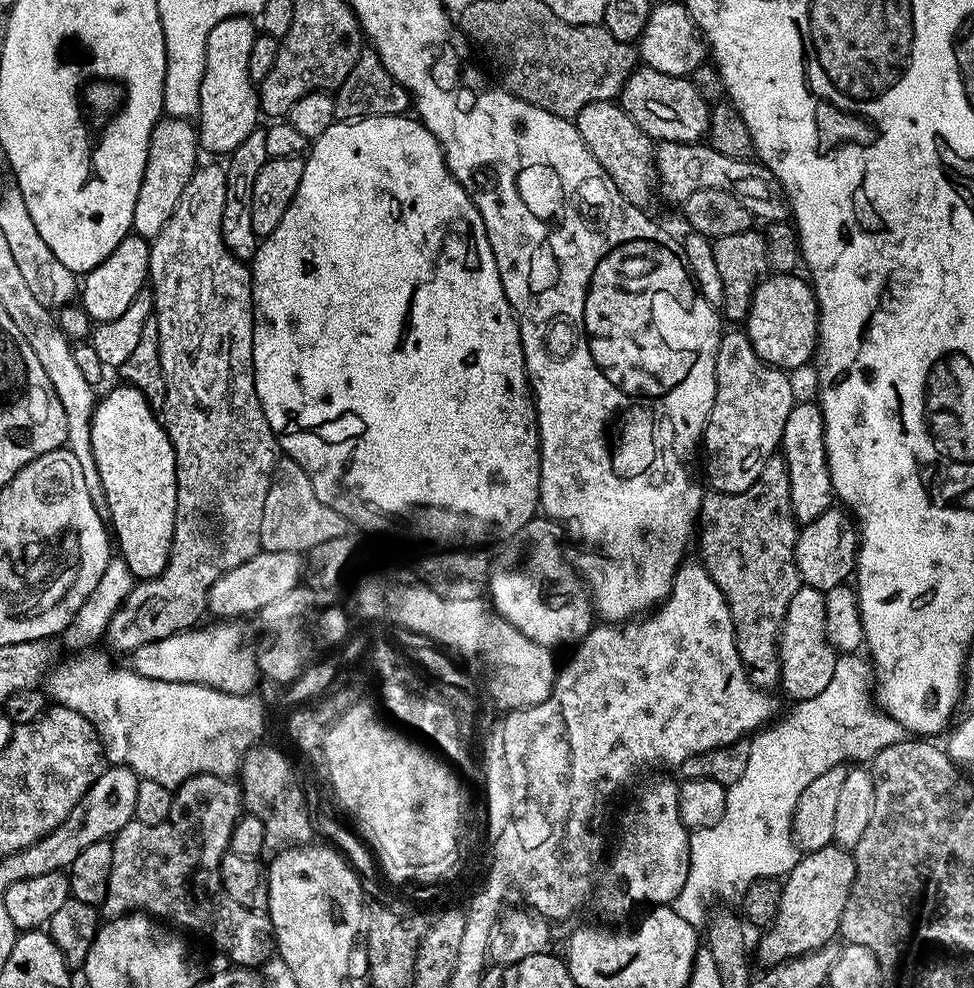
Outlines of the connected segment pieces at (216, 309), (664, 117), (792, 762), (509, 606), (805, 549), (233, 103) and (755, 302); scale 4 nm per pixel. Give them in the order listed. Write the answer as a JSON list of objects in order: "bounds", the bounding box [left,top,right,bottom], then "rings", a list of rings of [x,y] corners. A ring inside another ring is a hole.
[{"bounds":[106,163,278,654],"rings":[[[223,163],[204,164],[197,167],[196,173],[186,182],[186,190],[182,190],[182,198],[178,198],[178,206],[174,206],[174,214],[170,214],[170,222],[162,226],[162,230],[151,241],[148,253],[148,275],[150,291],[154,297],[154,317],[160,331],[160,354],[162,370],[165,372],[165,404],[162,409],[162,423],[168,432],[170,442],[176,455],[176,521],[174,522],[174,538],[170,546],[168,565],[157,580],[145,580],[133,587],[129,596],[124,598],[124,607],[113,614],[108,623],[106,641],[112,648],[124,654],[130,654],[138,646],[146,646],[146,642],[158,642],[158,638],[170,638],[179,632],[186,632],[201,623],[200,615],[205,615],[208,607],[208,587],[222,574],[234,570],[234,566],[242,566],[254,554],[261,552],[260,531],[262,530],[262,506],[266,506],[266,494],[270,490],[272,474],[278,463],[278,445],[276,436],[270,430],[270,422],[266,422],[266,414],[260,405],[254,382],[254,362],[252,361],[252,269],[245,261],[238,259],[222,242],[222,206],[226,206],[226,168]]]},{"bounds":[618,66,710,144],"rings":[[[640,66],[637,67],[635,72],[630,74],[630,78],[626,78],[626,82],[622,86],[618,97],[618,103],[621,108],[626,110],[626,114],[630,114],[630,118],[634,118],[634,122],[638,122],[641,130],[647,136],[652,137],[653,141],[698,144],[705,139],[708,130],[710,104],[709,101],[702,98],[702,94],[698,94],[698,90],[694,90],[691,79],[683,76],[662,74],[662,70]]]},{"bounds":[674,654,906,925],"rings":[[[860,654],[837,655],[830,683],[819,694],[814,694],[814,698],[793,703],[791,707],[792,713],[789,716],[781,715],[751,737],[752,745],[746,748],[746,771],[742,773],[742,778],[738,778],[738,782],[727,785],[726,814],[722,814],[722,822],[689,835],[690,866],[686,886],[674,901],[676,912],[682,914],[686,922],[703,925],[710,916],[708,907],[719,896],[724,900],[732,900],[736,896],[736,900],[743,897],[747,888],[756,880],[787,877],[798,859],[798,845],[792,837],[792,819],[798,798],[802,798],[802,790],[806,790],[814,778],[826,774],[826,770],[839,764],[859,761],[856,759],[863,748],[879,750],[894,746],[906,736],[902,725],[878,707],[874,699],[873,665]]]},{"bounds":[490,518,594,650],"rings":[[[533,518],[522,533],[524,560],[510,565],[501,574],[500,584],[493,583],[490,588],[496,611],[505,616],[519,632],[526,634],[526,638],[549,650],[557,650],[563,644],[579,644],[594,626],[593,601],[588,598],[576,600],[580,596],[578,585],[565,586],[564,596],[568,600],[548,600],[548,579],[558,575],[564,568],[564,548],[560,545],[560,532],[562,536],[562,528],[557,521]]]},{"bounds":[794,507,860,592],"rings":[[[843,507],[827,508],[814,522],[803,525],[796,533],[794,558],[800,571],[801,581],[819,592],[834,590],[855,573],[856,551],[860,549],[860,533],[856,521]]]},{"bounds":[198,16,260,149],"rings":[[[231,16],[210,30],[206,70],[202,74],[200,87],[201,113],[198,120],[199,123],[217,124],[221,138],[228,140],[229,149],[240,145],[258,124],[256,116],[260,112],[260,97],[257,85],[250,78],[250,70],[246,70],[250,46],[254,46],[257,34],[257,25],[246,16]]]},{"bounds":[743,272,820,370],"rings":[[[778,272],[765,275],[754,290],[747,320],[743,321],[743,331],[748,333],[754,346],[754,354],[775,368],[793,370],[811,361],[816,355],[816,339],[820,307],[816,292],[807,279],[800,274]]]}]

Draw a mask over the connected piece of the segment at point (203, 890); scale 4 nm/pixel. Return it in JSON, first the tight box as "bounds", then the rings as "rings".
{"bounds":[102,774,276,970],"rings":[[[198,774],[182,782],[172,793],[170,814],[166,814],[158,826],[146,826],[133,818],[112,837],[112,865],[110,882],[106,886],[106,896],[102,903],[102,912],[105,912],[103,915],[111,918],[143,912],[177,929],[189,928],[205,936],[222,955],[232,959],[233,965],[256,970],[267,964],[273,959],[276,946],[272,923],[263,911],[255,912],[246,906],[238,906],[238,902],[226,894],[220,881],[220,860],[228,851],[232,827],[241,815],[242,797],[240,785],[235,779]]]}

